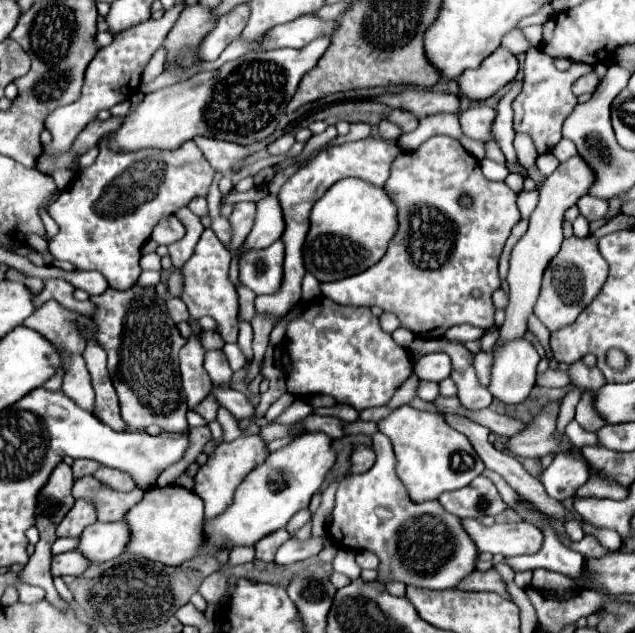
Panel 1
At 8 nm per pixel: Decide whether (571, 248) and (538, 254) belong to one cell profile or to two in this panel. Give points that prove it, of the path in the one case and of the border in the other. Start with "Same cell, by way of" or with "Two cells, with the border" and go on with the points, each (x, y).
Two cells, with the border (533, 314), (534, 305), (541, 291), (544, 271), (546, 271), (550, 261), (554, 259), (557, 252), (561, 249), (564, 237)

